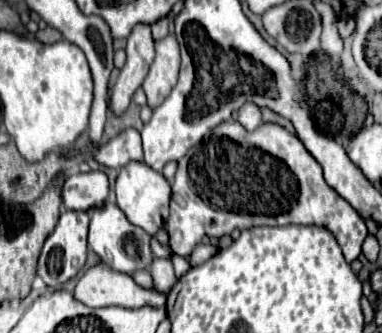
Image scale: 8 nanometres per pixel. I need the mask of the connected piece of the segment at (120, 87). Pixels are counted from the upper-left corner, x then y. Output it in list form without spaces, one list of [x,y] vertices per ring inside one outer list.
[[[139,24],[133,28],[131,36],[127,38],[127,64],[123,66],[119,80],[109,92],[109,108],[115,116],[121,116],[131,100],[137,88],[141,88],[141,82],[145,80],[145,74],[149,72],[149,66],[155,58],[153,50],[153,38],[151,28],[145,24]]]

